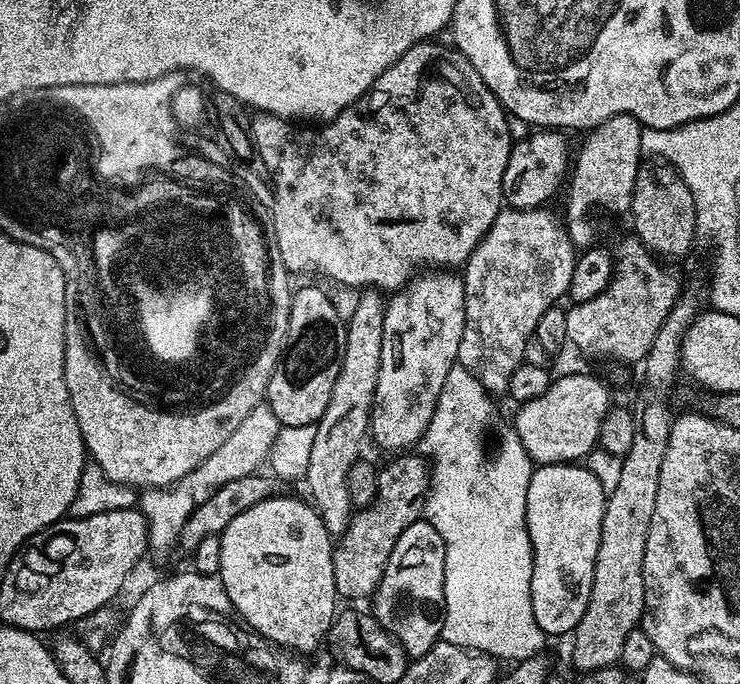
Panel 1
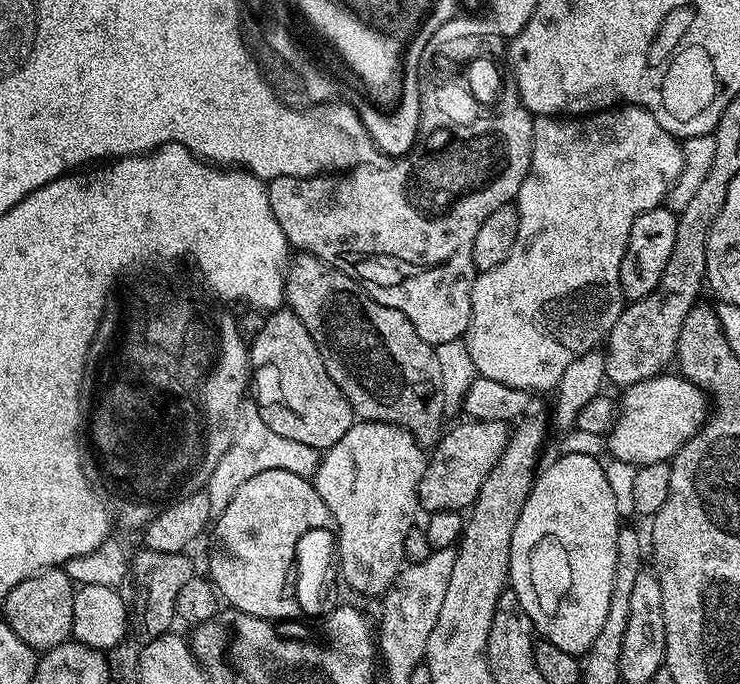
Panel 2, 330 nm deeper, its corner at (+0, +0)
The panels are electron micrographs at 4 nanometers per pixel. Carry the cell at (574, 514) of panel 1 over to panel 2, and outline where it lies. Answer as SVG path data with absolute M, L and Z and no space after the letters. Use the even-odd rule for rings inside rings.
M586 454L557 455L557 460L549 468L541 467L538 475L533 479L532 489L526 498L526 506L518 514L518 526L514 526L514 538L510 542L510 588L518 594L518 602L522 602L522 610L530 614L530 622L533 629L543 639L554 642L554 646L559 646L561 650L583 654L598 638L598 630L602 630L602 622L606 619L606 613L610 610L610 594L614 594L614 570L618 562L618 534L622 527L622 517L615 508L614 493L610 490L607 481L605 465L595 456Z

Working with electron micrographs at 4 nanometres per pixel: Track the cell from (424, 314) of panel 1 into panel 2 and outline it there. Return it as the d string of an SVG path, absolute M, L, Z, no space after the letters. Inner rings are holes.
M373 420L353 423L352 428L321 455L314 483L322 502L330 506L330 514L336 523L334 533L339 575L344 575L345 582L354 591L364 596L383 597L400 575L401 568L405 567L406 534L410 534L417 523L418 486L425 463L425 449L412 433L405 428Z

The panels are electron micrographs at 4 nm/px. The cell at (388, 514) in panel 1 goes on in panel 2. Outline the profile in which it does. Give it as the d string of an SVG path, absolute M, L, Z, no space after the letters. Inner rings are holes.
M465 419L463 423L454 425L452 429L449 427L441 435L440 441L436 444L435 448L431 449L430 455L427 457L424 473L418 486L418 504L423 511L425 508L425 513L463 513L465 510L471 509L482 490L482 482L486 482L490 470L494 470L494 465L497 464L498 458L502 458L502 450L506 450L506 442L510 435L508 424L494 422L493 420L469 419Z

